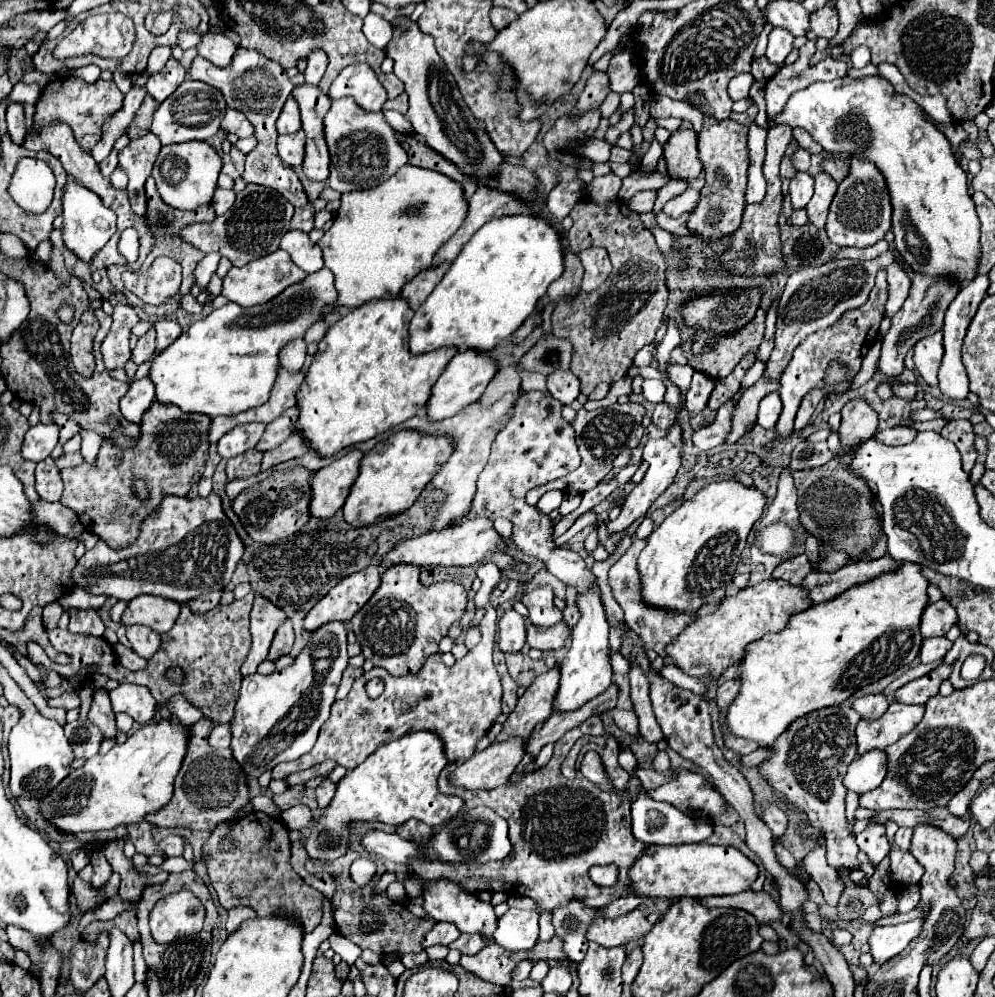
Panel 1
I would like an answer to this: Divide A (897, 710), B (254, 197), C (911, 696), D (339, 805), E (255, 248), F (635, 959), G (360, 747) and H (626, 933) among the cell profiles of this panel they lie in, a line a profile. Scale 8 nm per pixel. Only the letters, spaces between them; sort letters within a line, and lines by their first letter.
A
B E
C
D
F
G
H

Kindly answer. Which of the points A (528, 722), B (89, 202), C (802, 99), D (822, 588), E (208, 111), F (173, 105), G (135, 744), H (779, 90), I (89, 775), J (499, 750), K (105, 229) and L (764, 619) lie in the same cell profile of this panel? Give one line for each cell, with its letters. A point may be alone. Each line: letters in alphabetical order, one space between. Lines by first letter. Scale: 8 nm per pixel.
A
B K
C
D
E F
G I
H
J
L

